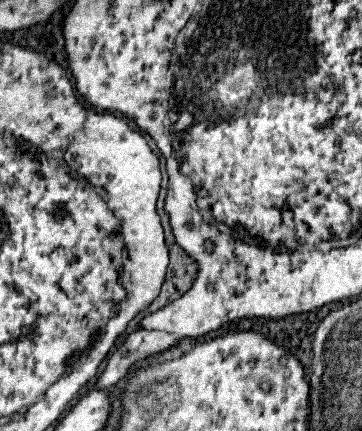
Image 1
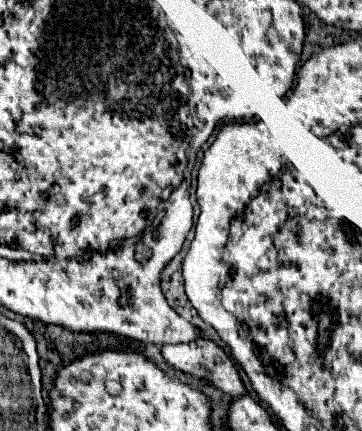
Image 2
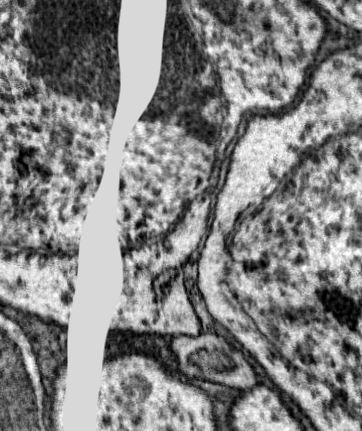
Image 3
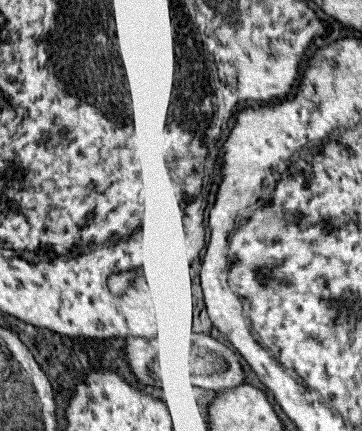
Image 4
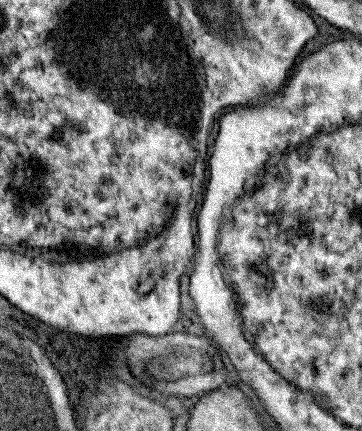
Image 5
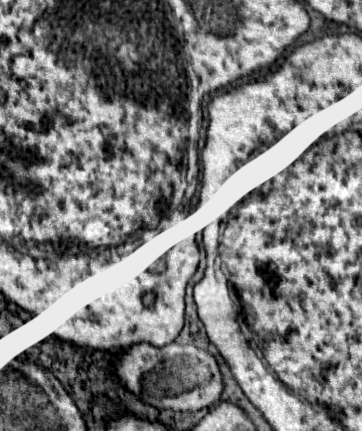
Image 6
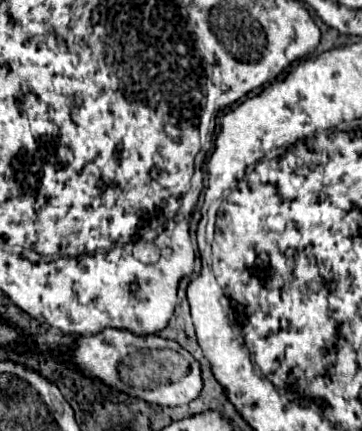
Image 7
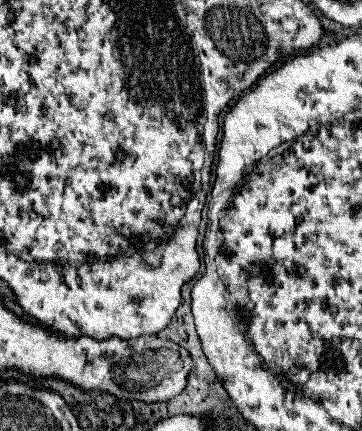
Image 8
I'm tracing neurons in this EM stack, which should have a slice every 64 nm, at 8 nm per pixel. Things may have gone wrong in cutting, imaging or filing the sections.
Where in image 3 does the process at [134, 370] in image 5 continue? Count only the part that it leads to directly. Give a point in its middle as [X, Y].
[211, 358]

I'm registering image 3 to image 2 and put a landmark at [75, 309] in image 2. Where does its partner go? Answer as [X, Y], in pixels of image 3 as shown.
[67, 300]

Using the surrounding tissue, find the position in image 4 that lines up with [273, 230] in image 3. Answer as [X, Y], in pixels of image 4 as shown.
[286, 228]

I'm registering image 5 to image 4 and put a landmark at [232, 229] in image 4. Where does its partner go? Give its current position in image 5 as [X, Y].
[221, 227]

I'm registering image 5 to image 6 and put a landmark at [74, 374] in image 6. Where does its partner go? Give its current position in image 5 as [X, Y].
[66, 364]

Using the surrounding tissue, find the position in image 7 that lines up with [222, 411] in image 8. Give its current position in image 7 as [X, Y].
[221, 423]

